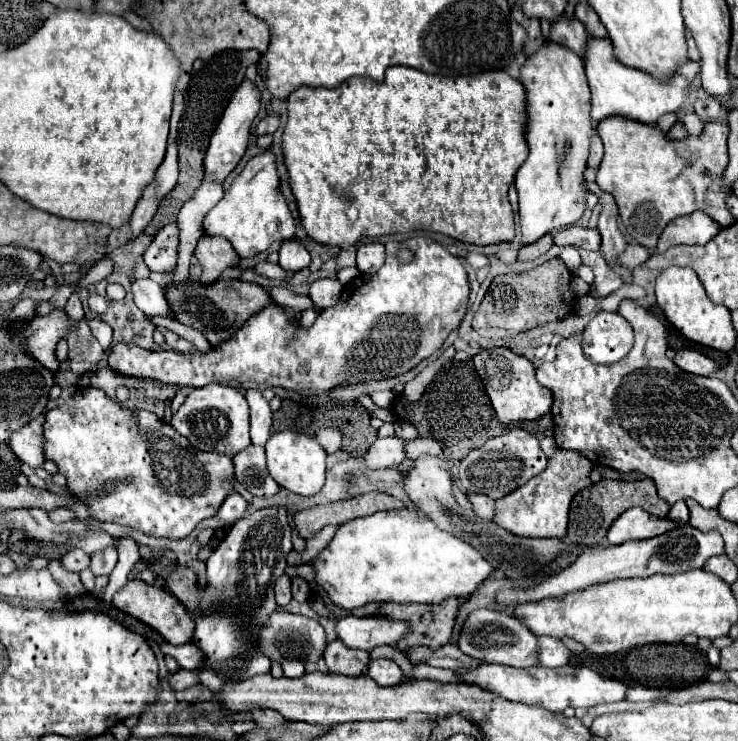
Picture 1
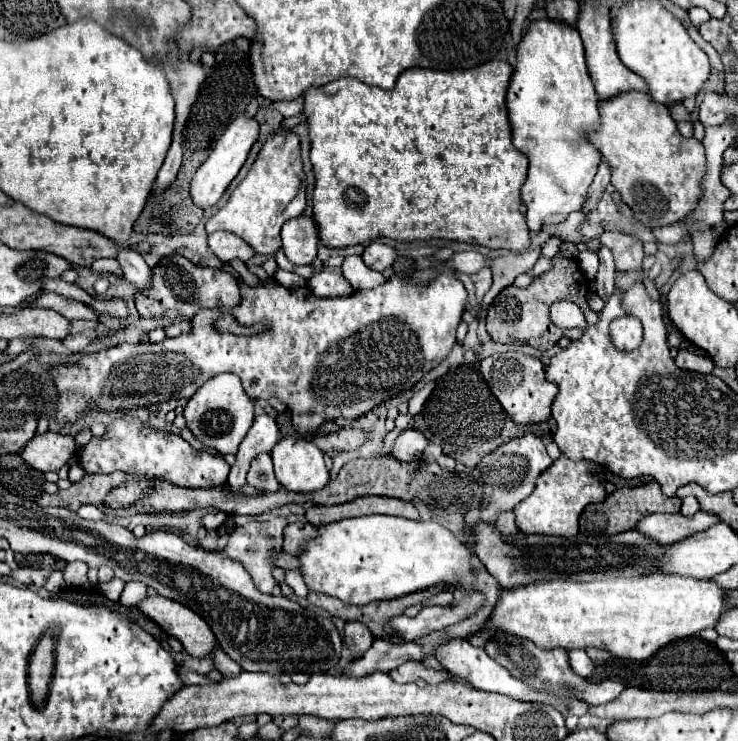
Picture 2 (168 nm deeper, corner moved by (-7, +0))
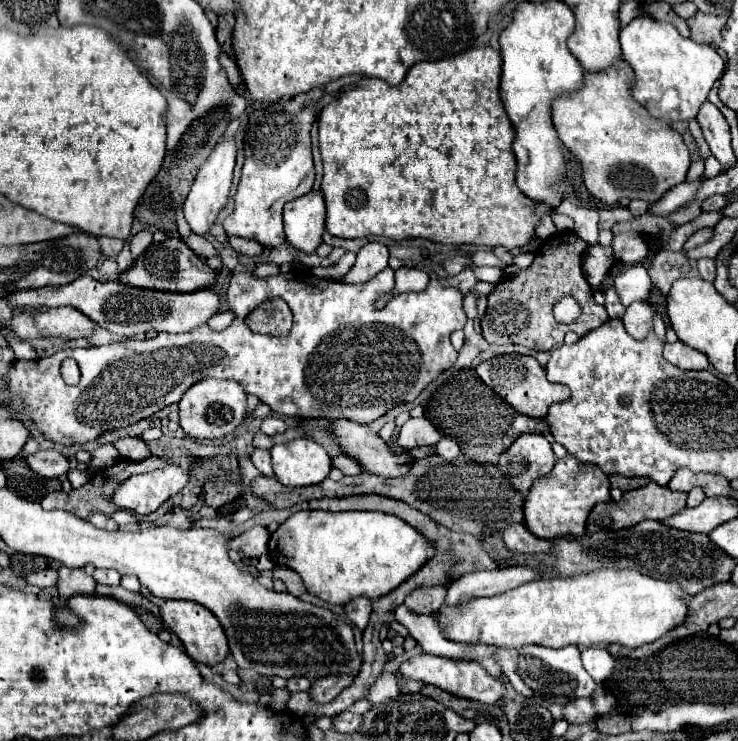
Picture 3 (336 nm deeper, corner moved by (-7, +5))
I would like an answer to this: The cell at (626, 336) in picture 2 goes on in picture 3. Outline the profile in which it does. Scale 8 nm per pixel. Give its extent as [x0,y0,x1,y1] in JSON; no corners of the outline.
[622,300,656,340]

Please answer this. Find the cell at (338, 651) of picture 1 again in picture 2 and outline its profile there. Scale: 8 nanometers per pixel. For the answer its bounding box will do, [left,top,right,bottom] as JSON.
[344,621,374,659]

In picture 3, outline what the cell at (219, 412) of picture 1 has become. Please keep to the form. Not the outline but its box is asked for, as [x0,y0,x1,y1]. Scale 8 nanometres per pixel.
[178,378,246,440]

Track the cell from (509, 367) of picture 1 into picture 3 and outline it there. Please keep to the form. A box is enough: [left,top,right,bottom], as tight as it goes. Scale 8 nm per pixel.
[476,354,570,418]

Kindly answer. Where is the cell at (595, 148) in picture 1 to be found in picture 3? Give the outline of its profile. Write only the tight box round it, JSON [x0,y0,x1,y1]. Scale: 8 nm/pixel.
[556,200,598,244]

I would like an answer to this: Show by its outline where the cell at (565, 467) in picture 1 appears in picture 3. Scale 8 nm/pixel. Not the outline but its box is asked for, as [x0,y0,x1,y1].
[524,456,610,540]

